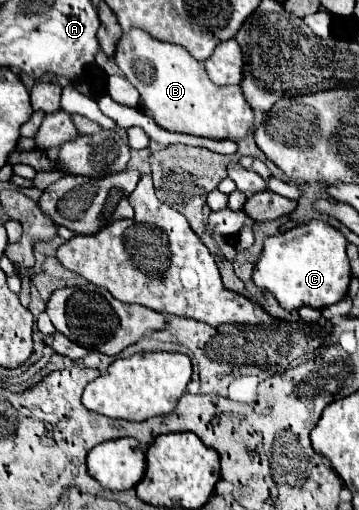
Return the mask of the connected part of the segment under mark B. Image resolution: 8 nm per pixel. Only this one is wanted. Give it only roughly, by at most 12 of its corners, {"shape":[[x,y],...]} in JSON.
{"shape":[[140,28],[114,62],[170,132],[244,138],[240,86]]}

